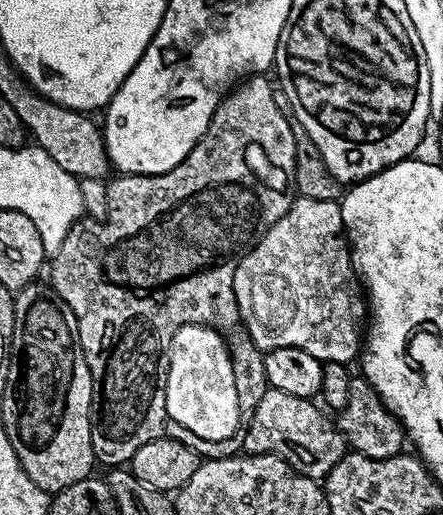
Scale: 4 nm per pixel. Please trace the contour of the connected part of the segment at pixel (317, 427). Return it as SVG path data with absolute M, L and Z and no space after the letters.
M269 387L256 406L256 414L252 414L252 422L244 425L246 433L241 451L252 456L279 456L292 466L292 470L313 480L325 481L332 466L336 466L336 462L340 462L348 451L344 434L339 432L337 423L325 414L314 400L296 398L296 394L284 394L284 390Z

